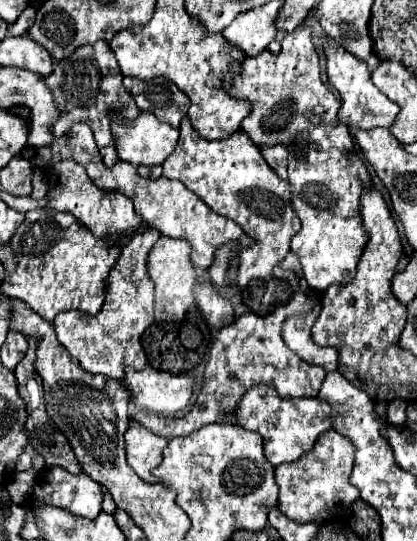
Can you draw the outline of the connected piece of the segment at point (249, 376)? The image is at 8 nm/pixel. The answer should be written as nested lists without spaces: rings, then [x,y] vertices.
[[[297,293],[291,297],[287,305],[275,309],[267,317],[259,317],[255,313],[243,313],[231,325],[223,327],[217,333],[213,349],[211,349],[211,359],[205,367],[205,387],[203,391],[200,391],[195,407],[185,417],[181,419],[157,417],[153,413],[137,411],[137,415],[133,415],[133,421],[151,429],[159,437],[173,439],[173,437],[189,435],[209,423],[231,423],[231,415],[223,415],[223,411],[227,409],[227,413],[231,413],[231,407],[239,403],[239,395],[243,395],[243,391],[259,383],[271,383],[279,391],[279,395],[287,399],[317,397],[327,371],[319,365],[311,365],[303,361],[281,339],[281,325],[285,317],[293,313],[301,313],[301,311],[311,311],[311,305],[313,305],[311,295]]]

